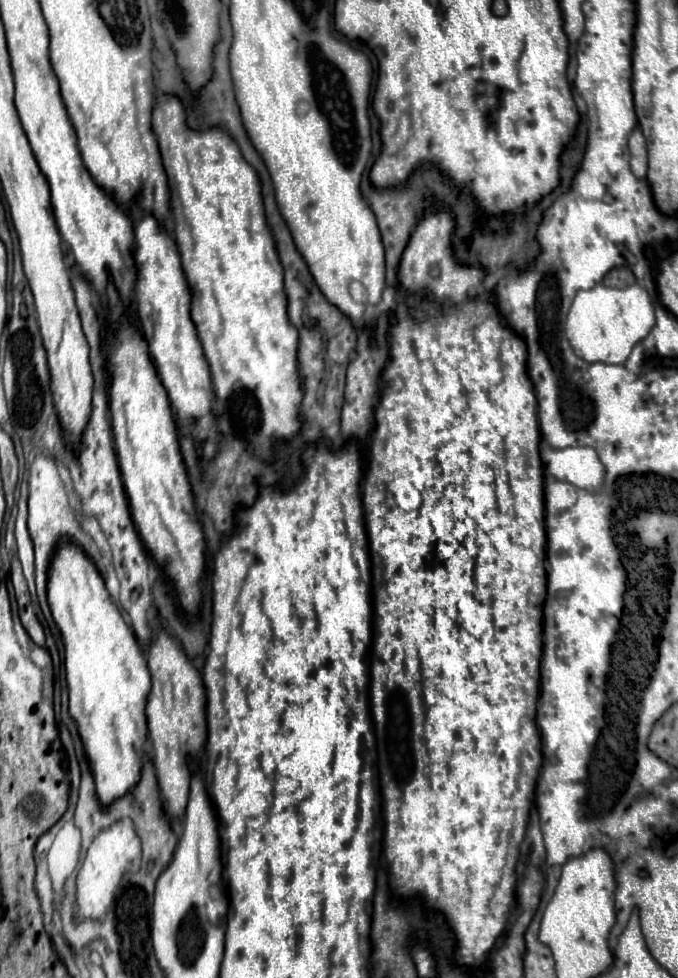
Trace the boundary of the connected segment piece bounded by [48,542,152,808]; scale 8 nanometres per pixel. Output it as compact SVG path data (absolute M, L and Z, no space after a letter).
M64 542L50 564L48 570L48 602L58 624L66 648L66 680L70 692L70 716L78 726L82 738L84 754L90 762L96 798L100 806L108 808L116 798L122 798L140 782L142 762L144 762L144 744L148 738L148 724L144 722L144 698L148 698L148 664L144 662L144 652L138 646L132 630L122 620L118 606L110 600L102 576L98 574L92 560L78 550L74 544Z

